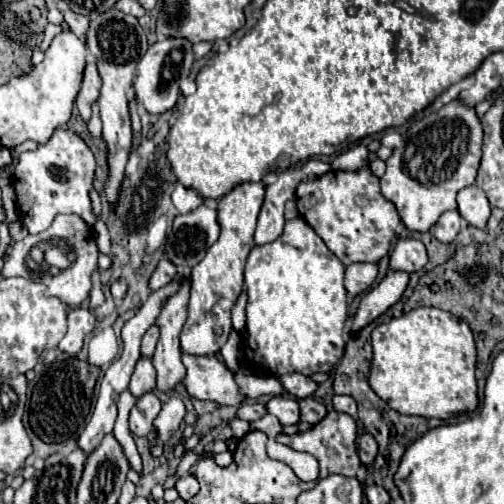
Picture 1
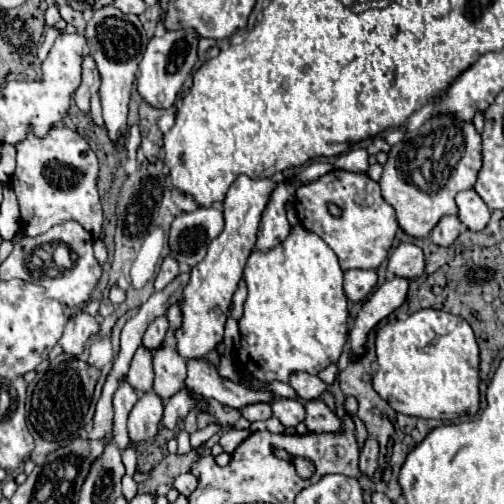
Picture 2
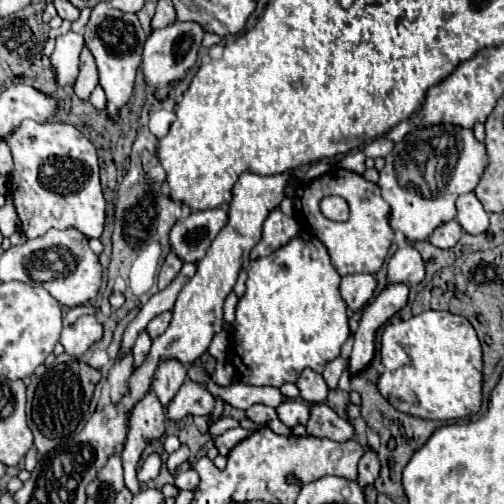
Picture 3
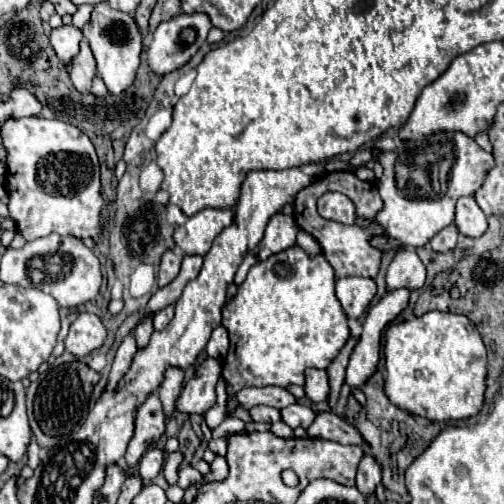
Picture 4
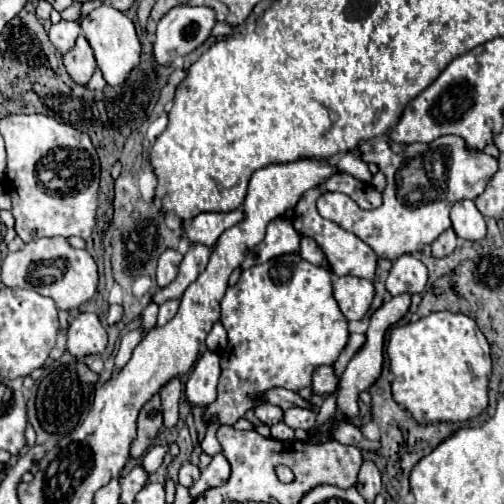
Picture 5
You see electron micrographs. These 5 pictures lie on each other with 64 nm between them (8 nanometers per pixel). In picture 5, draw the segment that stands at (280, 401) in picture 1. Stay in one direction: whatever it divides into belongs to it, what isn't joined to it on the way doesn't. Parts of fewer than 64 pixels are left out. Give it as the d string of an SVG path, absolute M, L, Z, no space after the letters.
M288 408L284 412L284 422L292 428L292 430L310 430L316 424L316 412L314 410L306 410L306 408Z

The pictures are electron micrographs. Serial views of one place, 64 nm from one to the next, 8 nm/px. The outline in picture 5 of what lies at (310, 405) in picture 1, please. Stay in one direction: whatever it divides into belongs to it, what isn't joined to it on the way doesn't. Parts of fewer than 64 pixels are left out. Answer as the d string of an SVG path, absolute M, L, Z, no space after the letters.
M342 422L334 428L332 432L332 438L342 442L342 444L350 444L350 446L356 446L360 450L370 450L370 452L378 452L380 450L380 444L378 442L372 442L368 438L364 438L364 434L360 432L358 426L354 426L352 422Z

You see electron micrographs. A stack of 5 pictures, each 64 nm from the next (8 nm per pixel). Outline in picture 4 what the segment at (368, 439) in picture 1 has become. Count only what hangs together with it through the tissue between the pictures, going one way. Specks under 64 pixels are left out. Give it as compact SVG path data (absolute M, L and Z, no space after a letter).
M364 456L360 466L358 466L358 476L356 476L356 488L364 494L370 496L376 492L376 488L382 482L382 474L380 474L380 466L376 464L376 460L372 456Z

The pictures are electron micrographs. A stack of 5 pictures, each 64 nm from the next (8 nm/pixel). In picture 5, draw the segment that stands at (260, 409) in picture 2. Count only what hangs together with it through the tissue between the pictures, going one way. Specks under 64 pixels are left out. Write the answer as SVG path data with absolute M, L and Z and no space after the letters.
M260 404L260 406L254 408L254 414L266 426L274 426L274 424L278 424L278 422L284 420L282 408L280 406L274 406L274 404Z

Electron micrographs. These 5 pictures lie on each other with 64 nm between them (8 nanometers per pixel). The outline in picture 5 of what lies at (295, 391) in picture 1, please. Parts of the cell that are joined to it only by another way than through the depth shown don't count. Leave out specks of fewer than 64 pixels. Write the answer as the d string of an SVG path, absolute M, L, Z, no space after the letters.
M332 364L320 366L314 370L312 388L314 388L314 394L334 394L338 390L338 376Z

